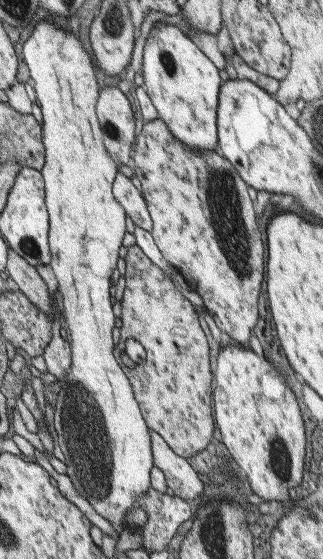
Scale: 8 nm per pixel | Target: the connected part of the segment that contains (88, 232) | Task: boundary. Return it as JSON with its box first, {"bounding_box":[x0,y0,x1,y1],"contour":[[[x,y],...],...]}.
{"bounding_box":[23,21,152,533],"contour":[[[42,21],[42,23],[36,27],[34,35],[25,37],[25,42],[23,44],[23,60],[27,64],[29,72],[31,73],[30,79],[34,81],[33,87],[37,94],[37,102],[39,103],[43,113],[43,136],[47,156],[44,169],[41,169],[41,172],[45,177],[47,193],[46,205],[48,205],[48,211],[51,218],[49,240],[53,251],[53,258],[50,265],[58,281],[57,291],[62,292],[65,299],[65,311],[64,315],[62,315],[62,320],[65,323],[68,333],[71,357],[70,369],[65,377],[56,378],[54,382],[48,384],[48,387],[44,387],[44,389],[48,389],[48,399],[50,399],[50,403],[54,405],[54,425],[65,451],[65,464],[68,467],[66,473],[69,476],[74,489],[82,497],[89,499],[89,504],[104,519],[106,519],[106,521],[109,521],[116,533],[119,533],[124,527],[124,523],[122,523],[124,513],[128,513],[130,507],[135,507],[137,509],[137,499],[140,497],[140,493],[149,490],[148,487],[150,487],[150,485],[148,485],[148,473],[150,473],[150,469],[152,469],[152,457],[150,457],[148,425],[144,425],[144,421],[142,421],[142,411],[140,410],[140,405],[137,403],[136,397],[133,395],[131,385],[129,384],[128,379],[124,377],[120,365],[116,363],[114,355],[112,355],[112,333],[110,333],[110,331],[112,331],[112,327],[114,327],[114,315],[112,315],[112,309],[110,309],[112,305],[110,305],[110,291],[108,291],[108,287],[110,287],[110,275],[112,275],[110,271],[114,271],[114,267],[116,267],[116,259],[118,259],[118,249],[120,249],[122,235],[126,233],[126,231],[124,231],[124,219],[126,219],[126,217],[124,217],[125,211],[115,199],[112,190],[115,175],[118,174],[118,164],[109,157],[106,149],[104,149],[104,145],[102,145],[103,141],[100,131],[102,125],[99,124],[99,119],[95,113],[99,91],[98,85],[96,85],[96,75],[94,75],[94,67],[92,67],[90,55],[86,53],[84,45],[82,45],[82,42],[74,36],[72,31],[70,29],[64,30],[62,27],[56,27],[56,25],[50,23],[50,21]]]}

